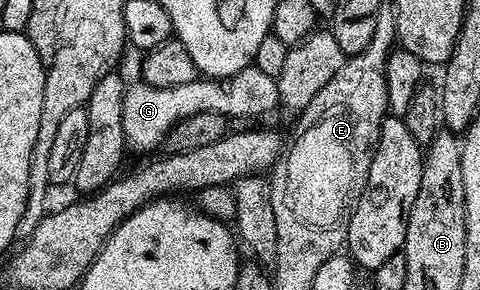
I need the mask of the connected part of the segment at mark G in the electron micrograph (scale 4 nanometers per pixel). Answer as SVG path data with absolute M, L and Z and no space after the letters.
M252 66L241 69L237 75L229 76L226 80L197 78L172 88L142 82L128 83L123 93L121 126L125 130L125 142L130 151L151 152L166 141L177 122L193 114L212 112L228 118L236 116L239 120L251 120L254 116L263 116L279 107L278 79Z

